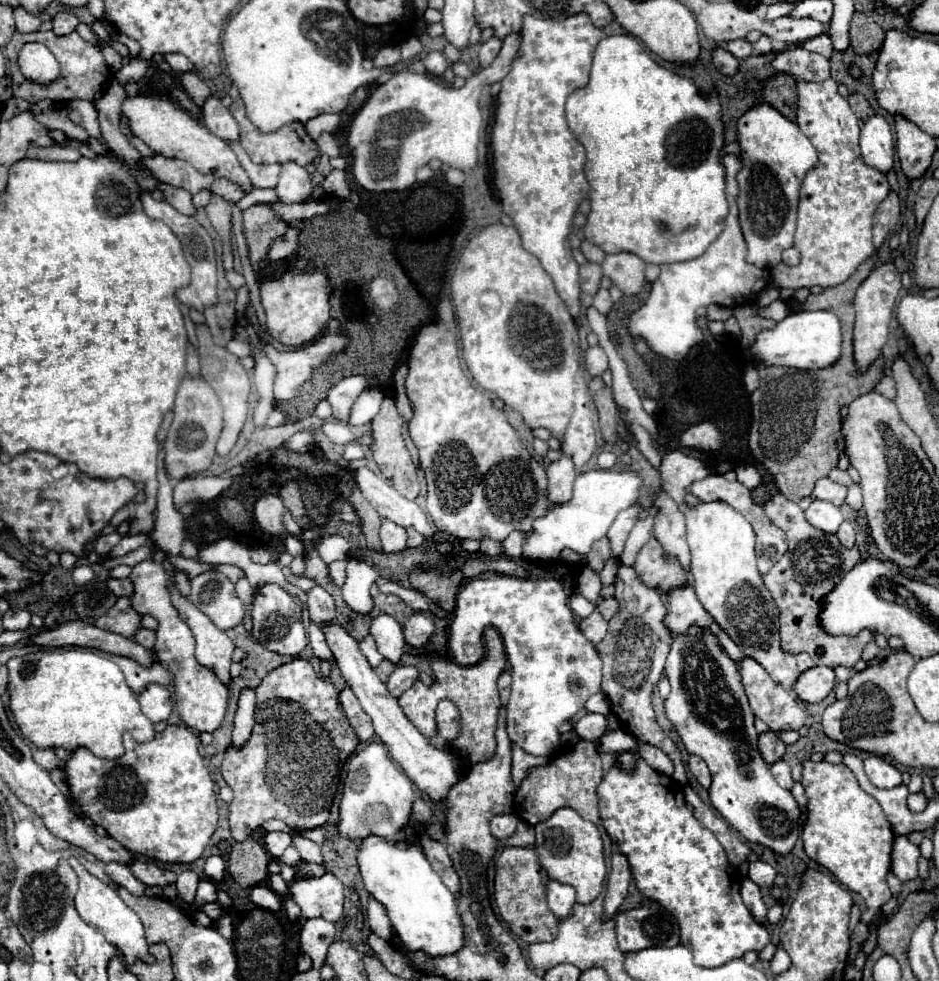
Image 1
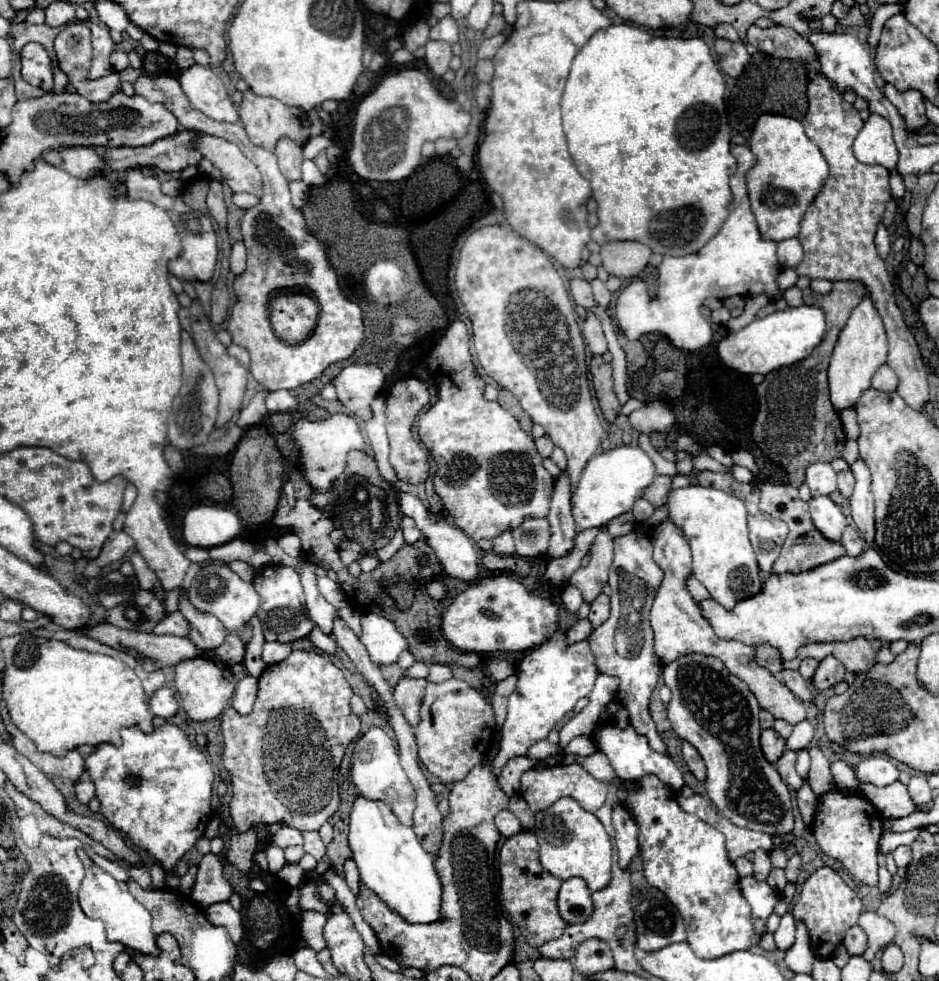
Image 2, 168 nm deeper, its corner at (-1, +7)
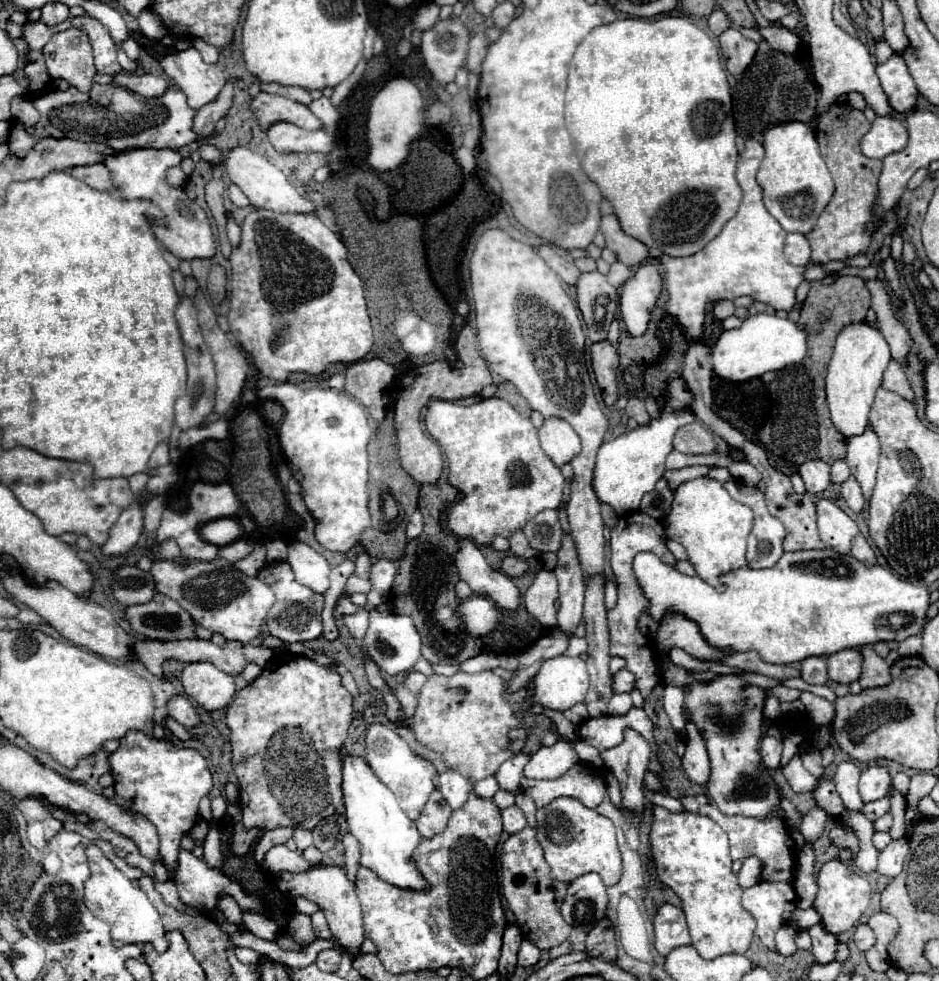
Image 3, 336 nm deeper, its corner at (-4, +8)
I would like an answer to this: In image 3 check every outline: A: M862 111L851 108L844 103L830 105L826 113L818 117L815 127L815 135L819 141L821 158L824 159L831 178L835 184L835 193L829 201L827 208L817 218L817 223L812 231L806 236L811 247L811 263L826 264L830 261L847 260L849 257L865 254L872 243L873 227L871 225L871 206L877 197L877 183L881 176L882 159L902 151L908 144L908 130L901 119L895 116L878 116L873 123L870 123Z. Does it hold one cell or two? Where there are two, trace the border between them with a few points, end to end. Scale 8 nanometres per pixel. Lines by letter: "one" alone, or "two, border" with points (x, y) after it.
A: two, border (872, 123), (870, 129), (860, 139), (859, 146), (860, 150), (867, 156), (881, 160)

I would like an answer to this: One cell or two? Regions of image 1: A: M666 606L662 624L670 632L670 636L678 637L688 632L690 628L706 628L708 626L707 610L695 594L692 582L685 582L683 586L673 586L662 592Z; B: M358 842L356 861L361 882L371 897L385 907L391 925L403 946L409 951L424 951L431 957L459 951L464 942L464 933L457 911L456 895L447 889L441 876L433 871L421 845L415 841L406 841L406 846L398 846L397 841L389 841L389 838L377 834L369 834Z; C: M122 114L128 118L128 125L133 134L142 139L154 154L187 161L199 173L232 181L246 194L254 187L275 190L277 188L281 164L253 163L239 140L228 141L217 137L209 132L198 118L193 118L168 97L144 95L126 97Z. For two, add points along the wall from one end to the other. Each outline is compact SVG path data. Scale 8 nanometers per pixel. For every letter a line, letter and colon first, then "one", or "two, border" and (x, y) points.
A: one
B: one
C: two, border (226, 140), (226, 144), (234, 153), (254, 186)

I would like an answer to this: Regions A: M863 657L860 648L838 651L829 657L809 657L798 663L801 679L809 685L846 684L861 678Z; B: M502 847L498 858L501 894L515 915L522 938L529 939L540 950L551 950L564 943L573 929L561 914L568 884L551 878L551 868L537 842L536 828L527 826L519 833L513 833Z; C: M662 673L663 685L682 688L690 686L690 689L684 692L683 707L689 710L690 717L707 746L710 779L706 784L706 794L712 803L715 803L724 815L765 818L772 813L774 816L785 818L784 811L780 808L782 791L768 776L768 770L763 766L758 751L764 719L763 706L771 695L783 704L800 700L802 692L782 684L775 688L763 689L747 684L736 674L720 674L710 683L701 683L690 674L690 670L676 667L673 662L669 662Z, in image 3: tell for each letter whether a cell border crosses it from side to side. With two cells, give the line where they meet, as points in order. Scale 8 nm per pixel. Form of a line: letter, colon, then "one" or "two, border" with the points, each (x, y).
A: two, border (826, 658), (827, 674), (835, 682)
B: one
C: one

